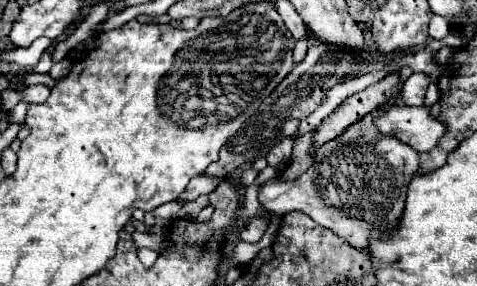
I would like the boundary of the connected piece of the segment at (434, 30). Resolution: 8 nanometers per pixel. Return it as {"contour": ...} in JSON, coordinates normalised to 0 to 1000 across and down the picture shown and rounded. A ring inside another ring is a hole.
{"contour":[[[908,56],[899,84],[899,119],[920,119],[920,140],[929,140],[941,119],[941,77],[929,70],[925,56]]]}

